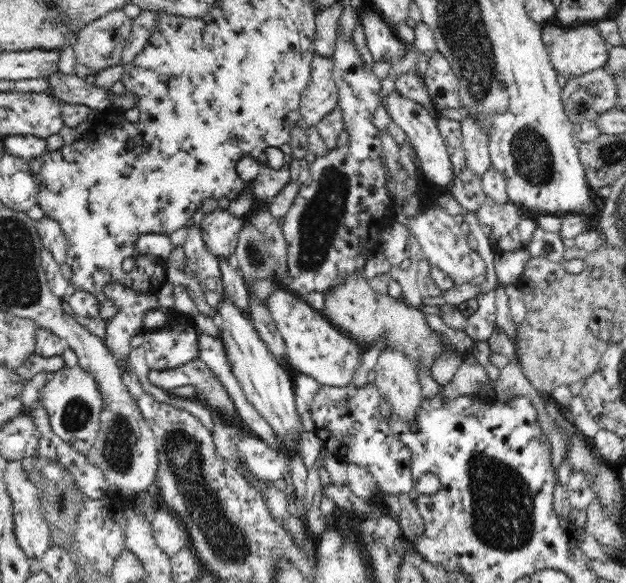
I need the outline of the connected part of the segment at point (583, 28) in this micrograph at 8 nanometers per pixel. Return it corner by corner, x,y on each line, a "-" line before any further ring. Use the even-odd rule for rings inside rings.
556,22
544,24
542,41
546,46
548,56
557,72
567,78
574,78
598,69
605,68
609,57
609,45
597,28
589,23
583,25
562,26

